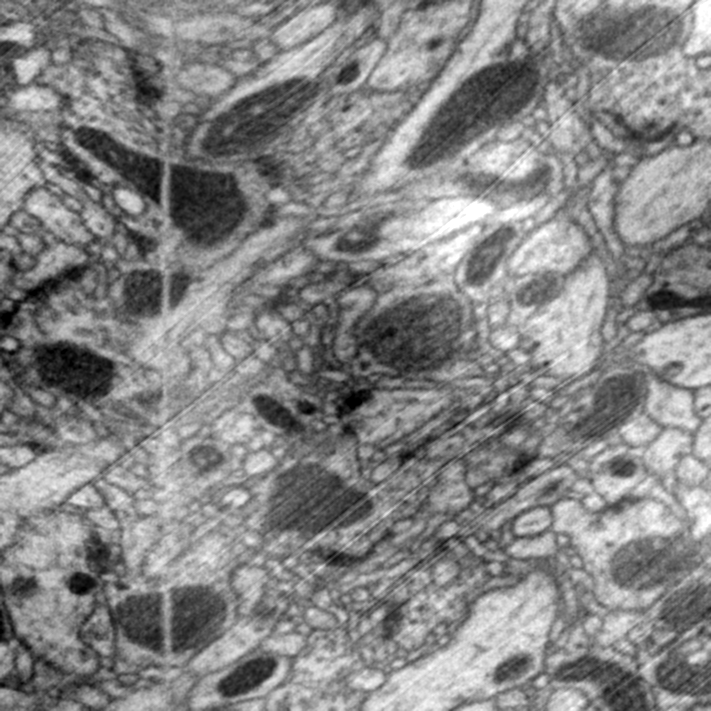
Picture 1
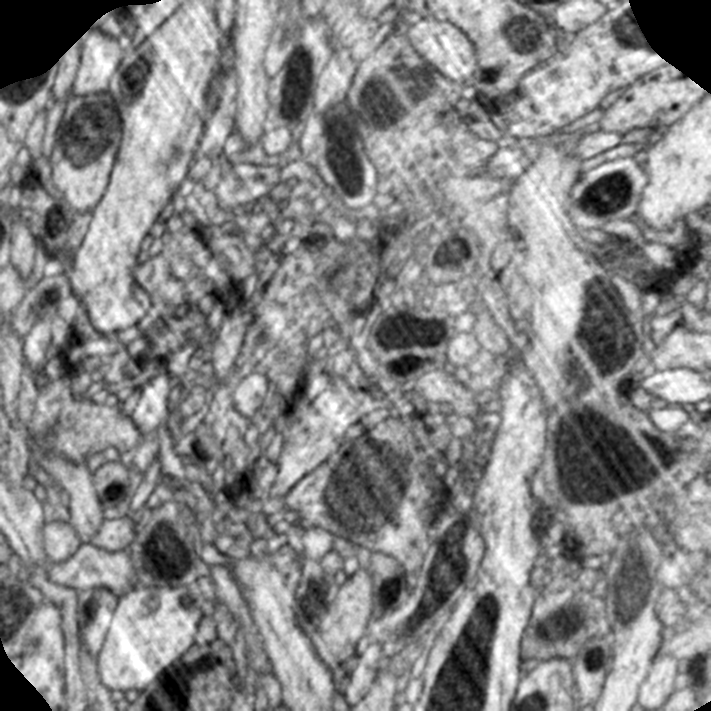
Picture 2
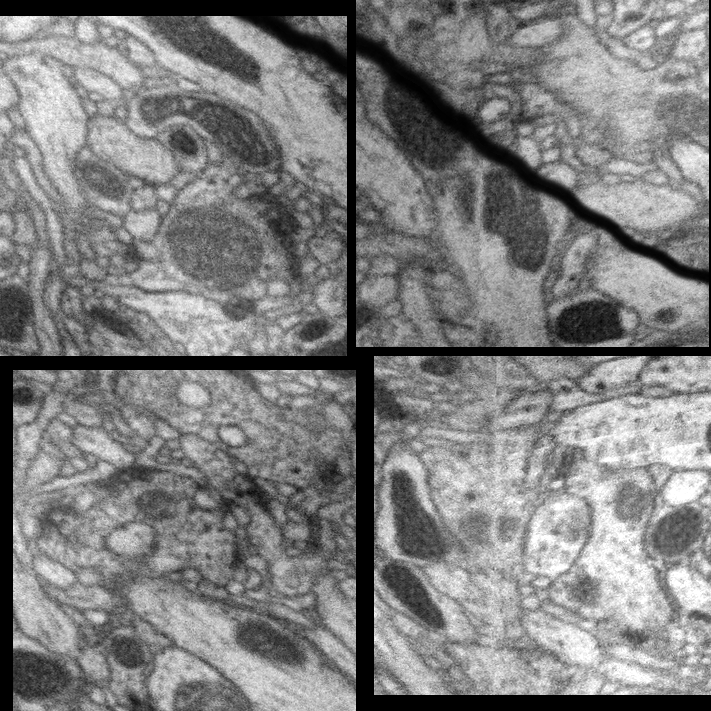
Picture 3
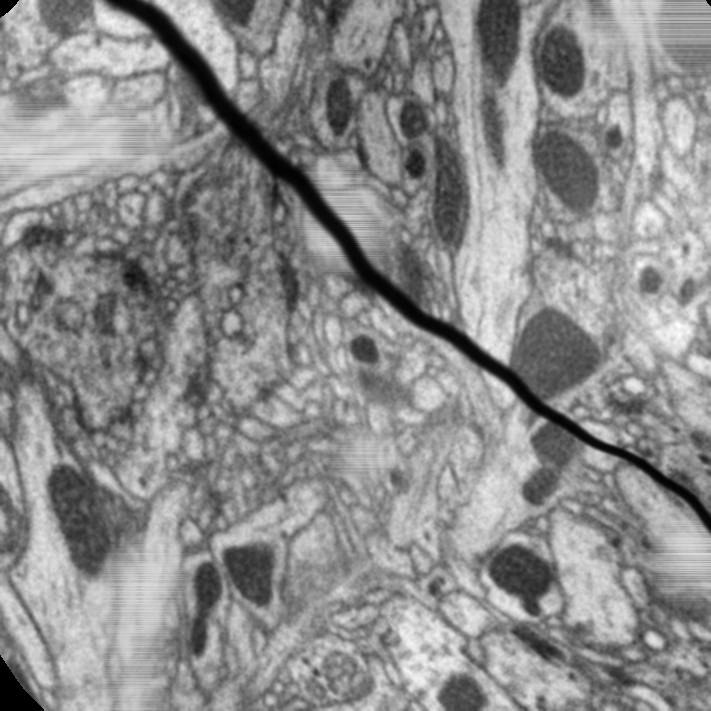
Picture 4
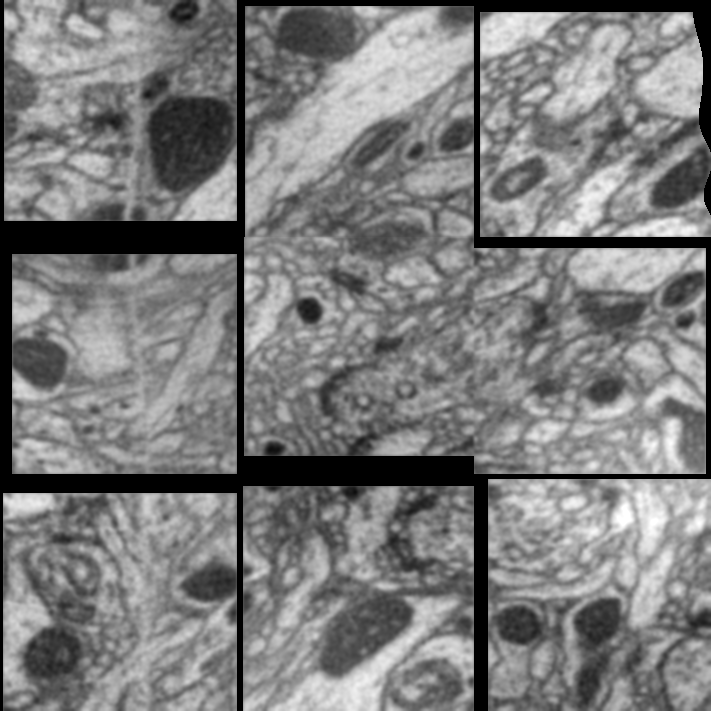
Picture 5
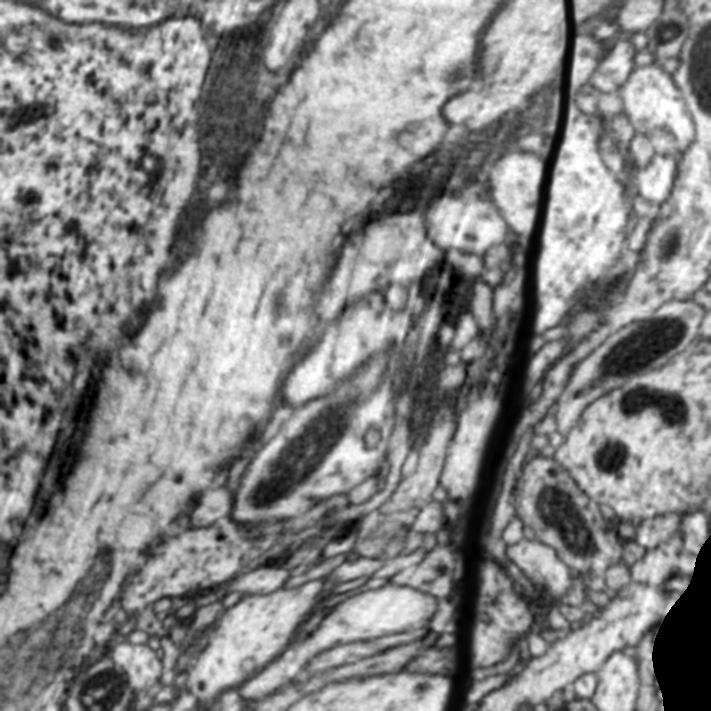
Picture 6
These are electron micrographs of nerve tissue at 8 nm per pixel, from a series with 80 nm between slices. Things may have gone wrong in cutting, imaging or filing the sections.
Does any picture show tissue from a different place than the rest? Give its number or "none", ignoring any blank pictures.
6

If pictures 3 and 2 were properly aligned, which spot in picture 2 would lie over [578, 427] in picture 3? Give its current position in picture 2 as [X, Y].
[519, 123]

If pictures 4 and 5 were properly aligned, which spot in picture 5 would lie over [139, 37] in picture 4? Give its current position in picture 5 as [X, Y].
[679, 328]

